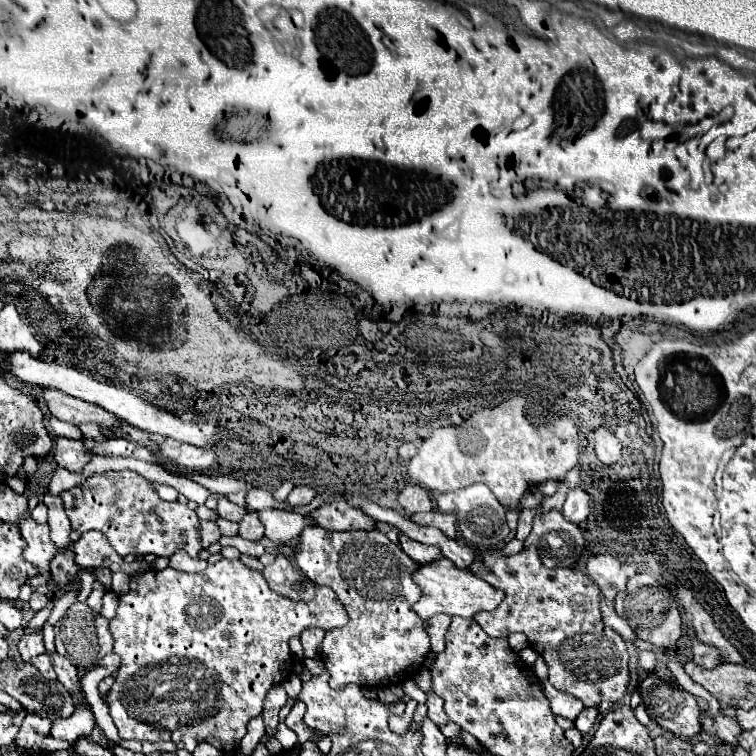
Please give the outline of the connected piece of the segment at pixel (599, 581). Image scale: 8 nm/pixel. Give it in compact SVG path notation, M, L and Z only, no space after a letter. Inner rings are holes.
M609 554L591 556L587 560L587 576L593 580L593 584L599 586L599 590L609 602L613 602L615 596L623 592L627 584L627 576L621 570L621 562Z

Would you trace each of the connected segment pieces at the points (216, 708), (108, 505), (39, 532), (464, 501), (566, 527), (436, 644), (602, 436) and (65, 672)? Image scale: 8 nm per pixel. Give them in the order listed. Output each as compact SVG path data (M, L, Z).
M223 558L223 560L215 562L215 564L209 564L207 570L201 572L201 574L185 574L185 572L177 572L173 568L165 568L165 570L147 570L147 572L143 572L139 576L133 576L131 578L131 590L125 596L119 598L117 614L109 622L109 630L111 630L113 638L115 638L113 650L121 658L121 666L117 670L115 684L107 692L105 702L109 706L109 712L113 716L115 726L119 730L119 738L123 738L123 740L149 740L149 742L173 740L173 742L183 742L189 752L193 752L193 748L197 746L197 742L209 742L215 748L219 748L221 752L225 752L225 754L235 752L237 746L239 746L239 742L241 742L241 738L247 732L247 728L245 728L247 722L253 716L261 714L263 700L265 700L269 688L275 686L275 684L279 684L279 682L283 682L291 674L291 670L293 670L293 656L289 652L289 640L293 636L299 636L309 626L319 626L323 630L329 630L329 628L339 628L339 626L343 626L349 620L345 608L341 606L341 602L337 600L337 596L331 592L331 588L317 586L315 590L317 590L317 596L311 602L293 602L293 600L287 600L285 596L275 594L267 586L267 582L263 580L261 572L247 568L239 560L227 560L227 558Z
M133 470L105 472L87 478L83 484L61 494L65 512L75 532L99 530L107 536L109 544L121 554L155 554L173 556L175 550L183 548L191 558L199 558L199 518L195 510L179 502L165 502L157 496L151 482Z
M27 514L17 522L17 528L27 542L27 548L23 552L25 560L37 566L43 576L49 576L49 560L57 554L57 548L53 548L53 542L49 538L49 524L37 524Z
M471 484L467 488L455 490L455 492L439 494L435 498L435 504L437 504L437 510L457 516L457 530L459 530L461 538L465 542L469 542L471 546L497 548L499 544L503 544L503 540L509 534L509 526L505 520L505 508L499 504L499 500L493 496L493 492L489 488L485 488L485 484Z
M551 510L547 514L535 514L533 530L523 544L535 546L547 568L573 568L583 552L583 534L559 510Z
M437 614L429 620L425 620L425 630L431 636L431 650L435 654L441 652L443 646L445 646L445 632L447 632L449 624L451 624L451 618L445 616L445 614Z
M599 426L595 430L595 452L603 464L613 464L621 458L623 444L609 428Z
M49 652L49 656L51 656L53 668L55 668L55 672L57 672L57 680L71 692L71 696L73 696L73 700L75 700L75 706L77 706L77 702L83 700L83 694L79 692L77 668L69 662L69 658L59 656L57 652Z

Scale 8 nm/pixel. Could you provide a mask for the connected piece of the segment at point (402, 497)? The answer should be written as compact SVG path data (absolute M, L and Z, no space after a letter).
M407 484L401 492L399 492L399 504L405 510L405 514L415 514L415 512L423 512L423 510L433 510L431 506L431 498L427 494L425 488L417 486L417 484Z

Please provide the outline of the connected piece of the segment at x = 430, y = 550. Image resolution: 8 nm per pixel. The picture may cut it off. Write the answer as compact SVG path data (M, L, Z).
M399 534L399 544L401 544L401 550L403 550L405 554L409 554L409 556L411 556L415 562L419 562L419 564L435 562L435 560L441 556L441 550L439 550L439 548L419 544L419 542L411 540L411 538L405 536L405 534Z

